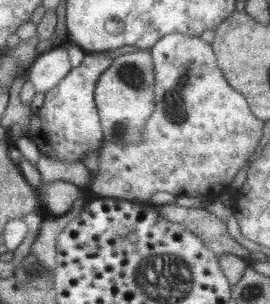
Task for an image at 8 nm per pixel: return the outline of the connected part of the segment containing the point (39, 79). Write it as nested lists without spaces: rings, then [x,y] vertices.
[[[63,43],[54,47],[49,52],[44,52],[37,56],[31,64],[28,80],[32,82],[36,93],[50,92],[54,86],[72,71],[68,50]]]

